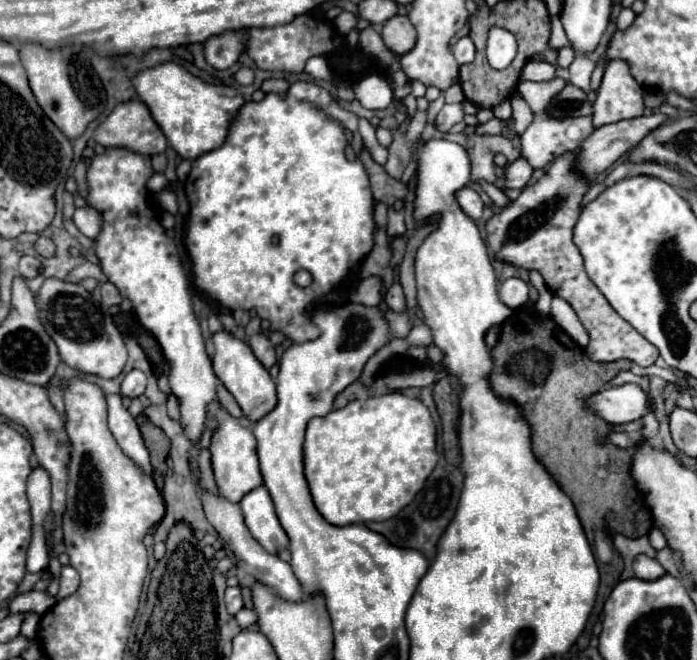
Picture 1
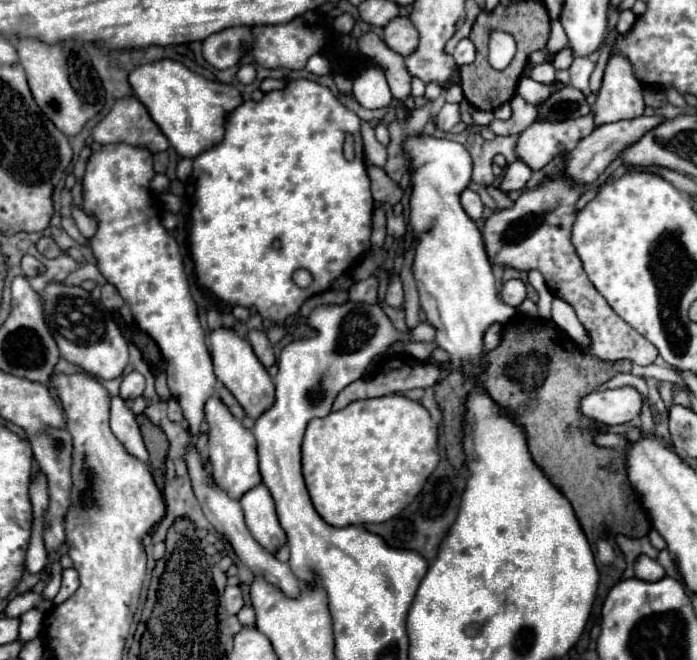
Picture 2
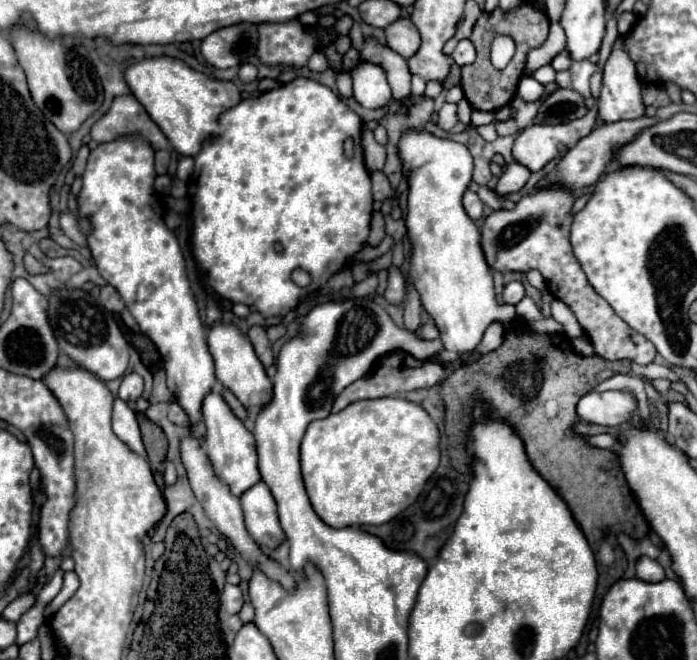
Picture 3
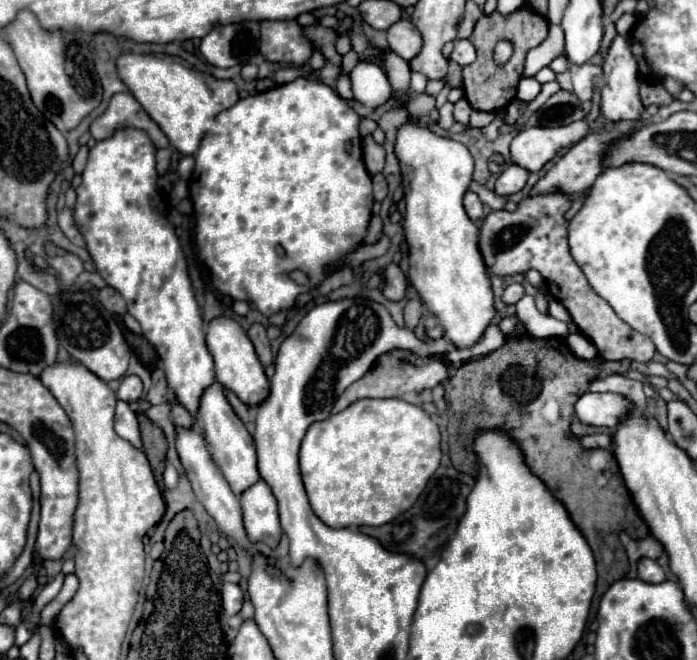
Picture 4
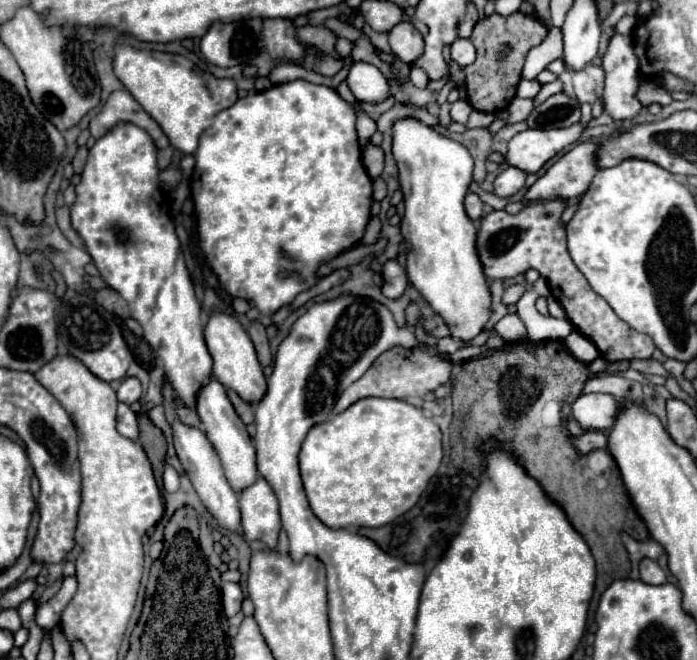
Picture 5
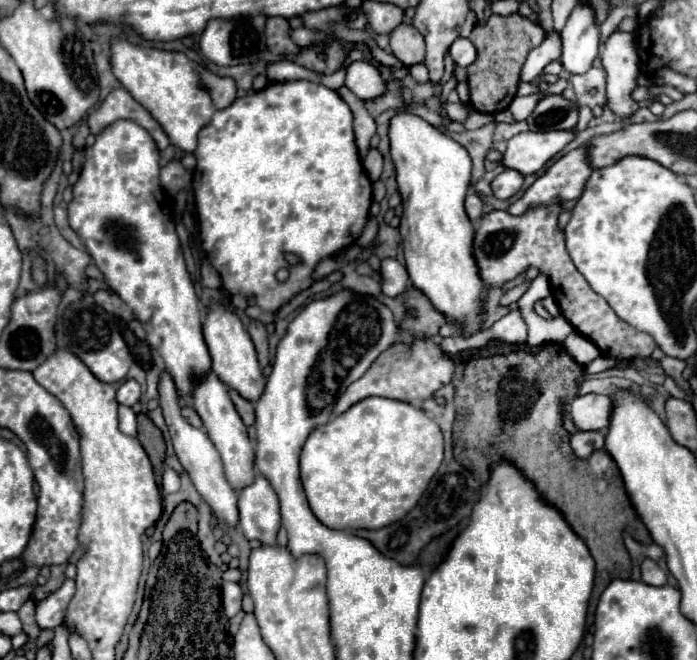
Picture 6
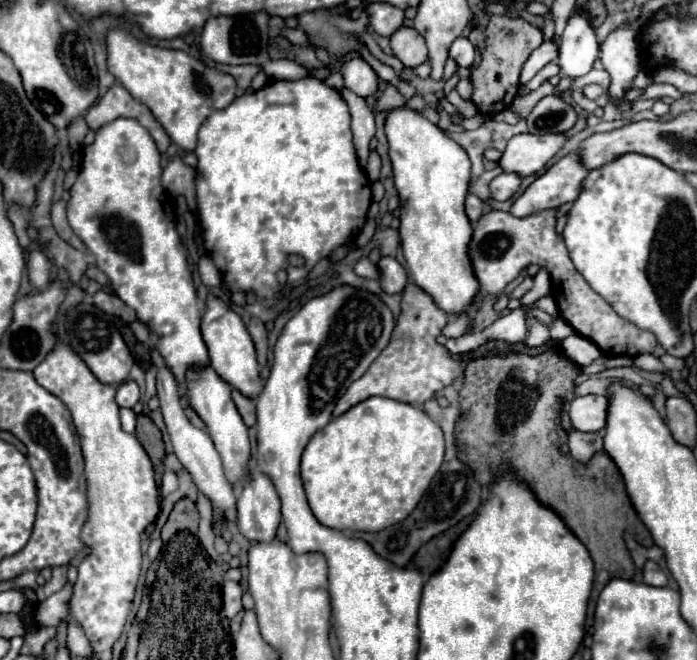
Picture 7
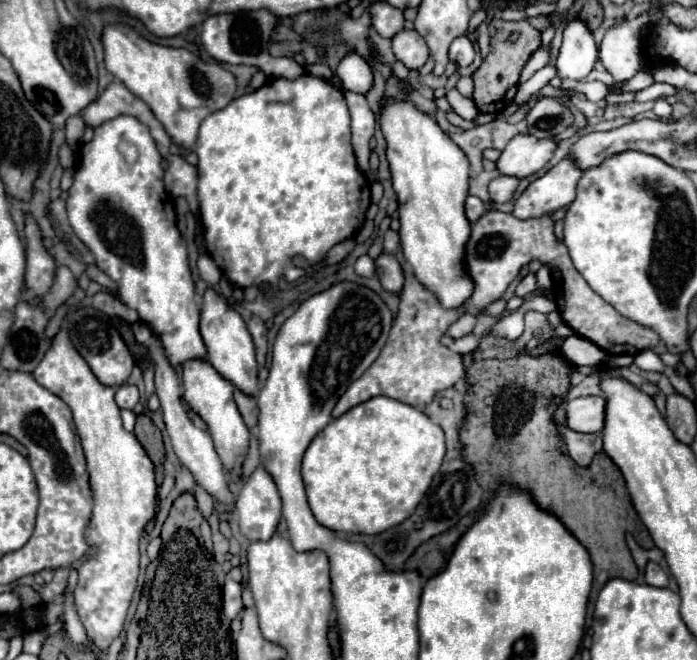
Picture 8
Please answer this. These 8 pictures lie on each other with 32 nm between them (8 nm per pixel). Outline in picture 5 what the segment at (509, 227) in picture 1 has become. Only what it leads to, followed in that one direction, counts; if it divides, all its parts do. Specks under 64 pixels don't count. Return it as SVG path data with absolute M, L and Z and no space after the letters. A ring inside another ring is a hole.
M532 200L522 206L518 214L508 214L506 210L490 212L478 230L478 254L484 264L484 274L490 280L506 280L516 274L524 274L530 268L536 268L546 280L550 294L562 304L568 314L568 320L574 328L586 338L594 340L604 360L648 360L654 352L654 342L650 336L632 330L624 320L620 320L610 304L598 296L584 274L572 262L566 248L566 226L560 220L566 210L566 200Z

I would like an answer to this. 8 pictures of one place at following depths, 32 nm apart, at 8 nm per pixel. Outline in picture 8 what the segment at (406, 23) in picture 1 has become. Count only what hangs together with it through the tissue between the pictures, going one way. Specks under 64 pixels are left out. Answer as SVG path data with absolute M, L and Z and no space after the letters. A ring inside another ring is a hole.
M406 28L392 38L392 50L394 56L410 70L418 70L420 66L424 66L424 62L430 56L424 38L416 30L406 30Z

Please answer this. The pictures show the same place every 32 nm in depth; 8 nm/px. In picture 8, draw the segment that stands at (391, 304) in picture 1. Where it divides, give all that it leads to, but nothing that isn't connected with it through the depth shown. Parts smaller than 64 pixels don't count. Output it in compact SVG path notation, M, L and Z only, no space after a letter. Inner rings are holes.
M382 254L376 260L376 272L378 272L382 288L386 292L400 292L402 290L402 286L404 286L404 272L402 272L402 266L398 264L398 260L394 256Z

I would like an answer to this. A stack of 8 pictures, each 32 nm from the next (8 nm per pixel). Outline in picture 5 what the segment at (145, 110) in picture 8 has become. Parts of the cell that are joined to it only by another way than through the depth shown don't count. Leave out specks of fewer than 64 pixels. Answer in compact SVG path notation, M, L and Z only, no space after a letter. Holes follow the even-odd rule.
M118 90L118 92L110 94L102 112L92 118L90 134L94 138L102 138L118 122L132 122L132 124L140 126L142 130L146 130L152 140L156 138L154 140L156 148L166 148L168 146L168 138L164 138L164 132L160 130L160 126L142 110L142 106L126 90Z

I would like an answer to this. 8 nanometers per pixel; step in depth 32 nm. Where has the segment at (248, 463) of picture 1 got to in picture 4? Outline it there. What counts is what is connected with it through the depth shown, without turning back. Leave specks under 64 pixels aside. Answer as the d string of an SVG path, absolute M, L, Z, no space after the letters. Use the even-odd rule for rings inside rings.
M216 382L212 384L202 400L200 400L200 410L198 410L198 418L204 424L204 438L206 438L206 446L214 458L214 462L218 464L222 476L226 478L226 482L230 484L232 492L236 496L240 496L246 488L250 488L252 484L256 484L260 480L258 468L256 468L256 448L254 448L254 440L250 436L250 432L246 430L244 422L232 412L228 400L224 400L224 392L222 386Z

